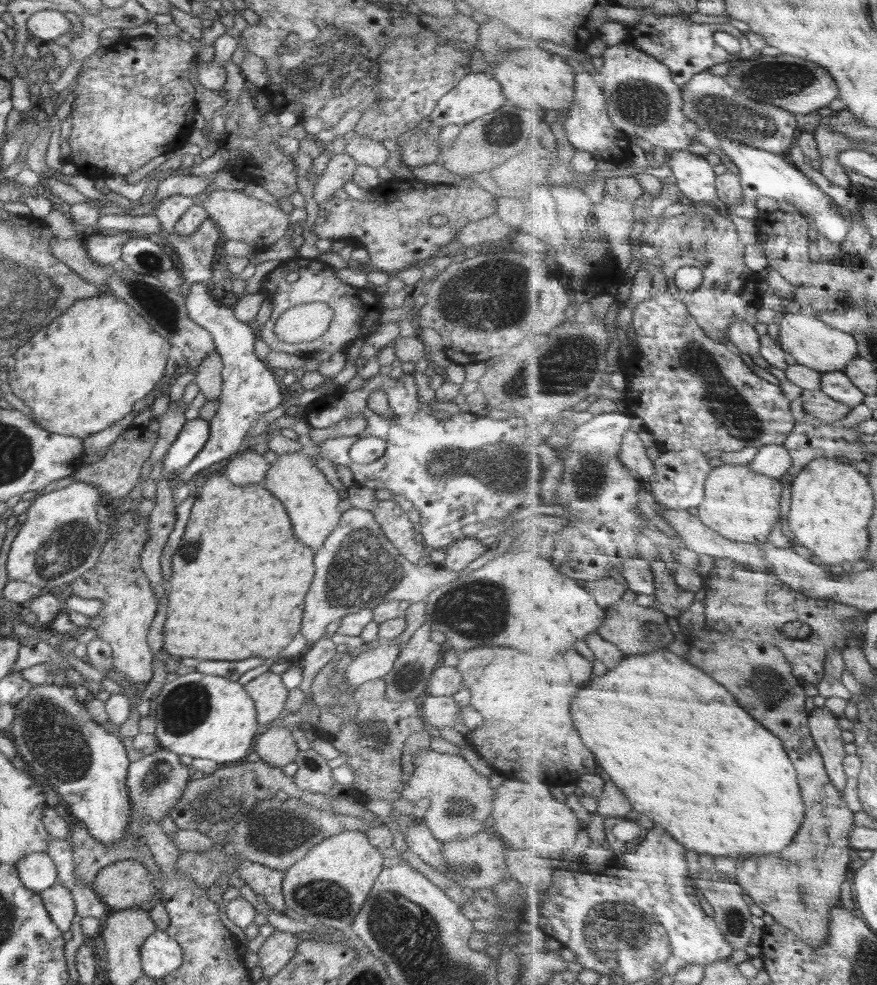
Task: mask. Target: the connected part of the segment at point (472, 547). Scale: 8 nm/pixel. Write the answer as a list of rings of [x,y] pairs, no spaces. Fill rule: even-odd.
[[[464,537],[449,545],[446,550],[445,561],[442,565],[455,573],[467,572],[467,566],[476,558],[482,556],[488,547],[482,545],[478,539]]]

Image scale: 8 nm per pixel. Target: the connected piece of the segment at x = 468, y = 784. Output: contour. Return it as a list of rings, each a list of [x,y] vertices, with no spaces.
[[[426,749],[414,758],[414,774],[401,792],[406,800],[417,803],[422,798],[430,801],[429,807],[419,814],[430,832],[440,841],[459,841],[486,830],[484,820],[492,812],[494,790],[488,778],[478,774],[459,755]]]

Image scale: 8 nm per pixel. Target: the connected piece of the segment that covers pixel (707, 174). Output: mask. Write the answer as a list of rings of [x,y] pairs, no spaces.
[[[674,151],[669,162],[682,193],[693,202],[722,206],[717,188],[718,174],[703,156],[688,151]]]

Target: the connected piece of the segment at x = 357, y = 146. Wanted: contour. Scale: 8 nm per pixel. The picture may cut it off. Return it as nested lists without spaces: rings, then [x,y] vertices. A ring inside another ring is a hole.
[[[358,135],[350,137],[346,143],[346,148],[344,148],[344,153],[352,156],[358,165],[366,165],[374,169],[386,166],[390,156],[390,152],[382,143],[366,137],[360,138]]]

